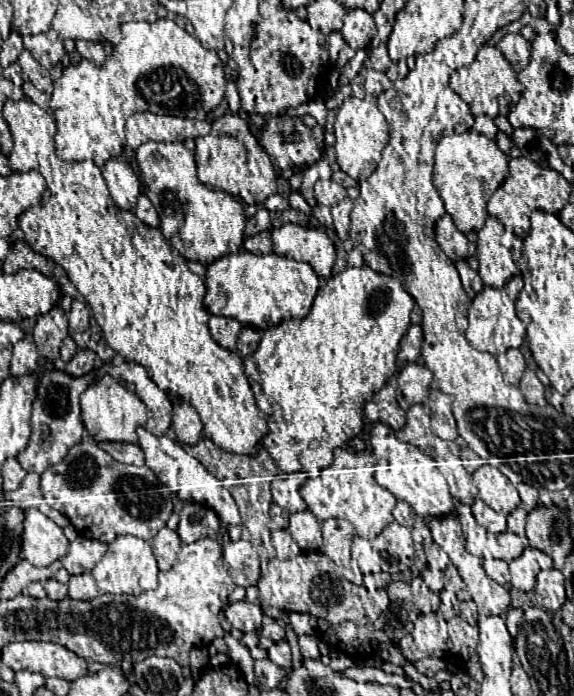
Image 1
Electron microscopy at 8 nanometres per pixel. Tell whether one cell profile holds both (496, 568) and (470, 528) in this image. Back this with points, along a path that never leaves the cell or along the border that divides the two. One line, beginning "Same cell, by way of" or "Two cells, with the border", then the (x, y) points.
Two cells, with the border (483, 558), (500, 558), (504, 561), (509, 562)

